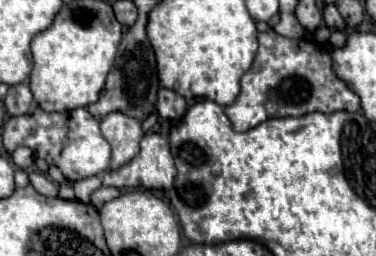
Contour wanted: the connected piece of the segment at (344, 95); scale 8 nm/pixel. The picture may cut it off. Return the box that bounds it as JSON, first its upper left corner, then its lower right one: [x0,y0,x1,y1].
[225,29,359,131]

